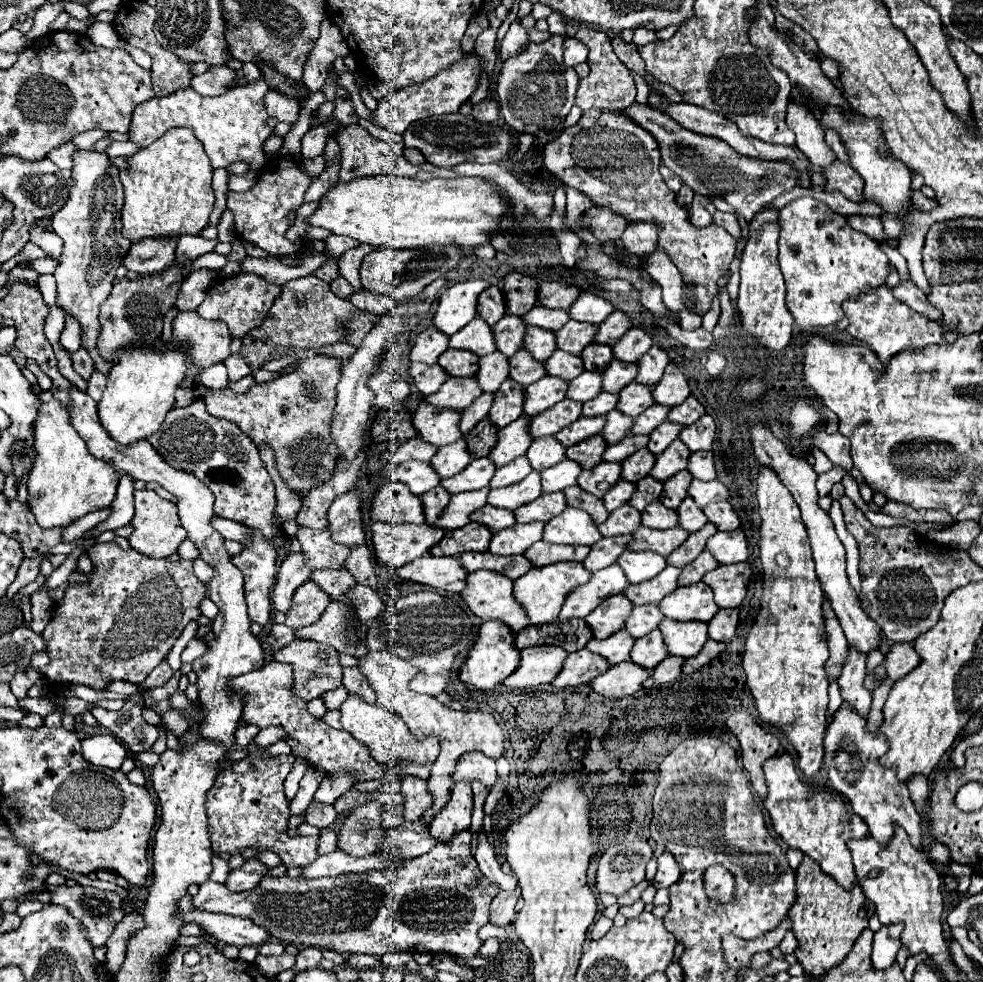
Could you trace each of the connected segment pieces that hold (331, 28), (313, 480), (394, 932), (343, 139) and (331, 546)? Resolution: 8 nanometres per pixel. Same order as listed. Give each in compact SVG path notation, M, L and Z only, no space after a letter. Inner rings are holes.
M329 20L322 21L317 47L311 51L305 69L303 83L309 91L321 91L327 79L327 67L337 59L349 55L349 47L340 29Z
M313 355L305 359L297 367L297 371L279 377L277 381L255 385L247 395L237 395L231 389L207 389L205 405L211 415L235 421L253 439L255 445L263 441L269 443L277 457L277 469L285 477L289 487L295 493L307 495L317 483L331 479L331 471L337 461L329 425L337 397L335 385L339 383L339 377L339 361L323 355ZM307 383L311 383L319 395L315 401L309 401L305 397Z
M463 831L455 835L451 843L437 843L425 855L409 859L403 869L383 869L383 871L365 871L349 873L341 877L321 877L321 879L303 879L303 877L265 877L249 893L231 893L225 885L205 881L199 887L199 893L193 895L193 905L201 911L225 913L251 919L255 925L263 927L271 937L281 943L295 943L297 947L319 947L331 949L337 953L369 953L369 955L387 955L391 951L409 951L409 953L449 953L455 957L475 957L481 941L477 931L489 923L489 905L499 893L495 885L483 879L483 873L477 867L477 861L469 853L471 833Z
M343 125L343 129L339 129L337 133L339 145L341 145L341 173L339 173L339 181L351 181L355 177L367 177L367 175L379 175L379 173L391 173L391 175L407 175L407 177L415 177L417 175L417 167L411 165L405 157L403 157L403 145L401 143L385 143L381 139L371 137L363 127L359 125Z
M299 527L297 539L301 543L301 553L307 557L307 565L311 565L311 569L341 569L349 555L349 549L335 543L327 529L313 531Z

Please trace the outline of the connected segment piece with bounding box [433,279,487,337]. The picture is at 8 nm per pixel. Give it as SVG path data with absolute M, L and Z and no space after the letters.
M471 279L465 283L451 285L439 297L439 305L437 305L437 313L433 317L433 325L449 337L453 333L457 333L459 329L463 329L469 321L475 319L477 297L485 287L487 287L487 283L481 279Z

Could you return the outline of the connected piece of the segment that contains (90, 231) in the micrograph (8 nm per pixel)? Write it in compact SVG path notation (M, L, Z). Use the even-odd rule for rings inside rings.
M75 151L73 153L73 189L67 205L53 215L53 231L63 239L63 251L55 269L57 281L57 305L81 325L81 347L91 353L95 371L107 375L111 363L103 361L95 349L99 337L99 305L109 297L117 267L123 265L131 241L121 235L121 207L123 187L119 181L119 169L109 165L105 153Z

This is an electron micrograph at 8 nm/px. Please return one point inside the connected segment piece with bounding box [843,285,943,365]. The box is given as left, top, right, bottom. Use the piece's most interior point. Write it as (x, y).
(877, 319)

